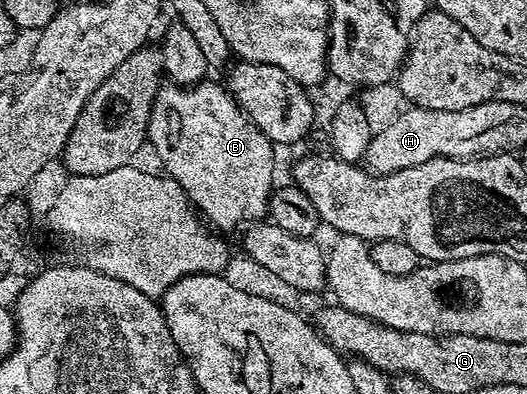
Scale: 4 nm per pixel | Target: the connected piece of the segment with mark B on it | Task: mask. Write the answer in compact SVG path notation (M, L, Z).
M205 80L194 86L161 85L156 93L156 105L150 112L147 141L156 149L161 164L168 169L165 170L167 177L179 184L189 203L205 219L208 217L207 221L213 227L216 225L217 231L259 223L267 215L268 199L274 189L272 173L276 170L276 162L272 159L274 144L254 125L244 113L243 106L221 83L219 86L216 82Z

